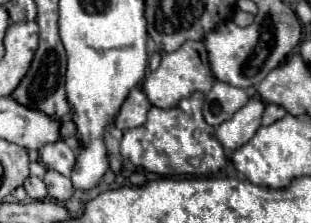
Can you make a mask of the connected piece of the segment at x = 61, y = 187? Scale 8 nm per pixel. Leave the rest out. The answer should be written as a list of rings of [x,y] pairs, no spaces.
[[[47,169],[43,181],[45,181],[45,185],[47,185],[49,197],[53,197],[53,199],[57,199],[57,201],[67,201],[67,199],[71,197],[73,185],[71,185],[71,179],[69,179],[69,177],[59,175],[57,171]]]

